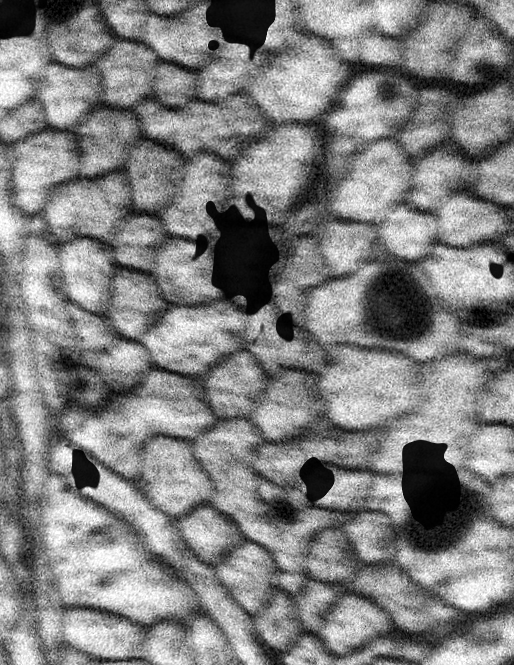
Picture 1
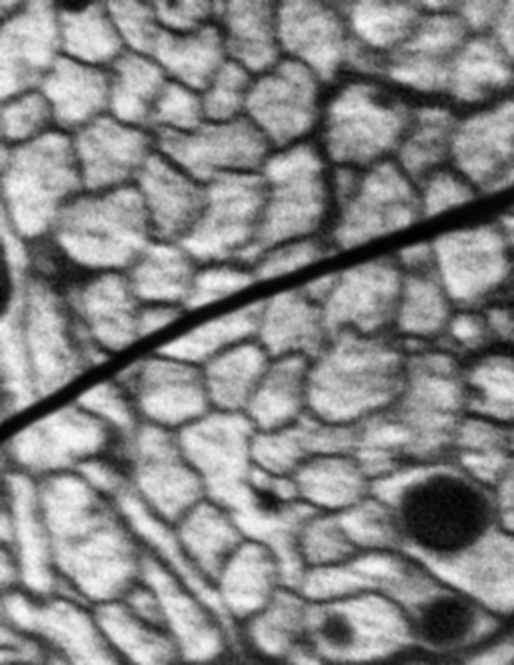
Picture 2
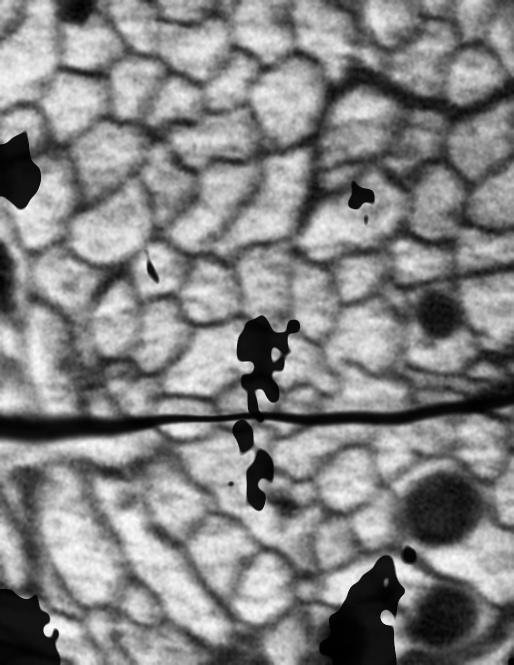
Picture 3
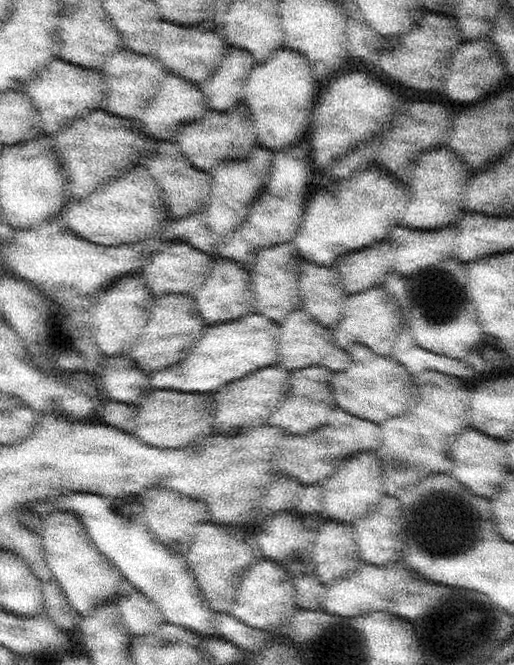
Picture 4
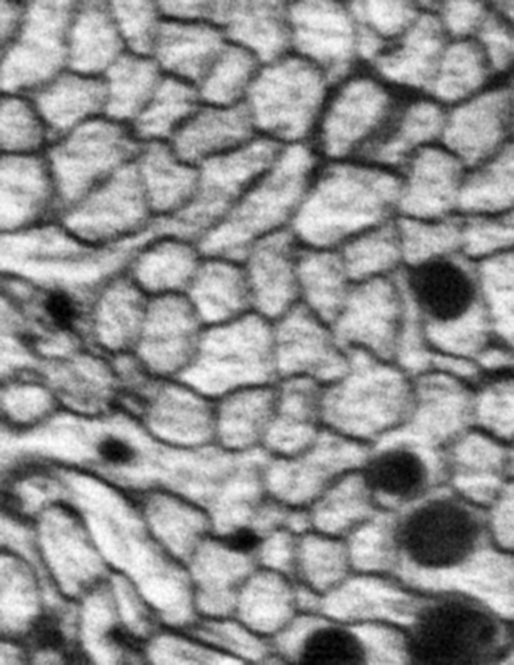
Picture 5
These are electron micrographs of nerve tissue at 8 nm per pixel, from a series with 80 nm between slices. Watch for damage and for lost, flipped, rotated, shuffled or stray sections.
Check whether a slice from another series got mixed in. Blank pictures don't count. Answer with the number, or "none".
none

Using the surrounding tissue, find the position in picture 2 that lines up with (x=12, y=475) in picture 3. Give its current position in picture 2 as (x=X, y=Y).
(x=6, y=485)

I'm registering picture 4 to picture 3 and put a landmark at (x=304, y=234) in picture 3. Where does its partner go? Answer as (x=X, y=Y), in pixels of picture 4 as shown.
(x=303, y=232)

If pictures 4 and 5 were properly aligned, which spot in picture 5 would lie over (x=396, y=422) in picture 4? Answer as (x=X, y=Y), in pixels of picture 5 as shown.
(x=392, y=433)

